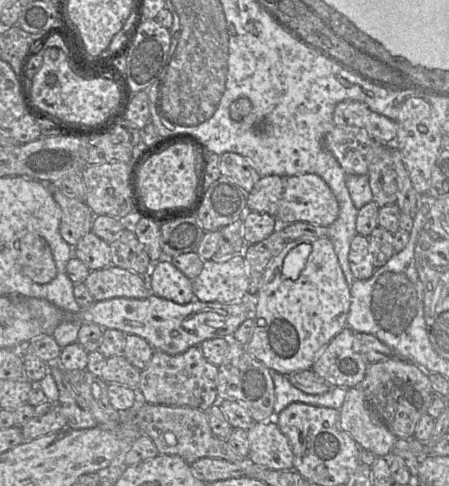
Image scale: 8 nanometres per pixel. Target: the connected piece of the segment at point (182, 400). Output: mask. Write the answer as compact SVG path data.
M199 346L176 355L155 350L148 366L140 371L138 396L141 402L149 404L191 407L206 412L219 401L217 377L218 367L206 360Z

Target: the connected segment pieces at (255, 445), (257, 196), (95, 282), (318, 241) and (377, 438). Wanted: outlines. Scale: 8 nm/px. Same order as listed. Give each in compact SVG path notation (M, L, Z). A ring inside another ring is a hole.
M276 416L269 422L254 422L247 432L251 462L273 470L294 470L291 445L276 424Z
M261 177L247 194L247 211L276 216L285 188L285 178Z
M114 265L90 271L83 284L95 301L143 299L152 294L146 277Z
M302 237L287 241L268 265L262 287L256 295L248 295L248 301L251 301L250 318L254 320L253 335L246 345L248 353L271 372L282 375L311 369L320 352L347 327L350 309L349 286L331 240L328 237Z
M359 387L347 389L339 411L342 429L355 440L360 449L369 450L378 458L387 458L390 455L397 437L370 410Z

